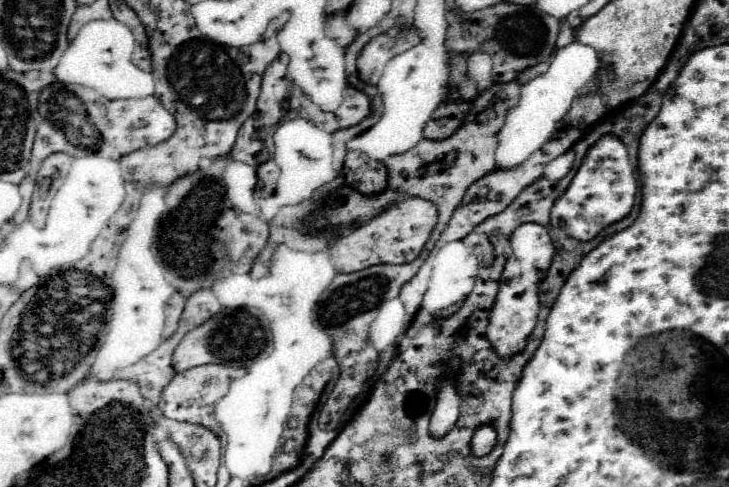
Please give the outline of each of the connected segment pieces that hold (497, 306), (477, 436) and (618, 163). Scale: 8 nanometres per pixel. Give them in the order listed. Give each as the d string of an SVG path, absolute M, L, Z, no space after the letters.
M537 223L519 225L511 235L510 245L513 252L505 263L499 281L499 293L489 311L489 325L485 333L497 355L517 355L525 349L539 315L539 283L543 281L555 254L548 229Z
M491 423L479 425L471 437L471 453L477 457L483 457L487 453L491 453L497 445L497 431Z
M605 135L589 149L565 195L555 201L551 209L551 223L553 227L563 229L573 239L591 241L605 227L629 215L636 192L637 181L625 145L617 137Z

